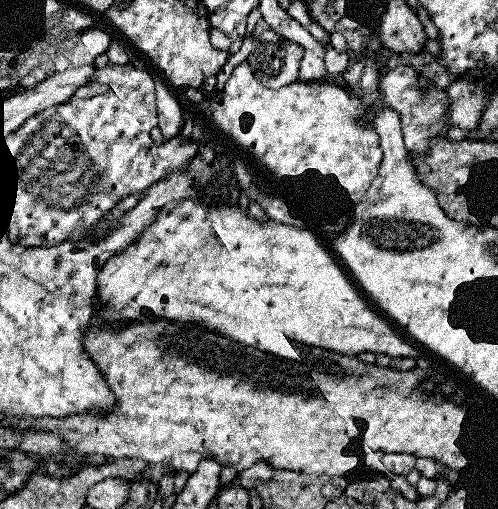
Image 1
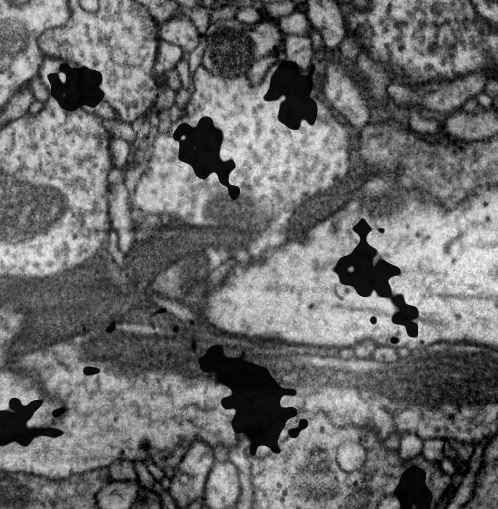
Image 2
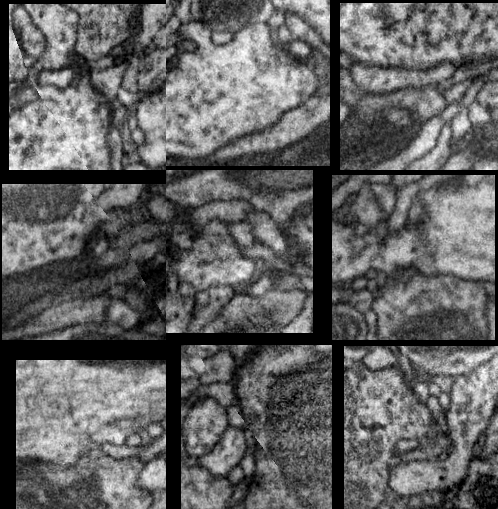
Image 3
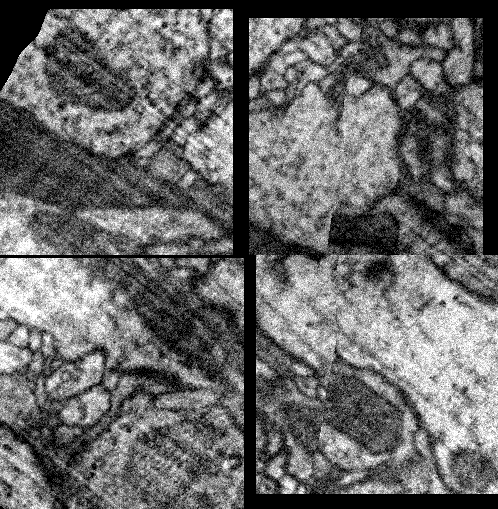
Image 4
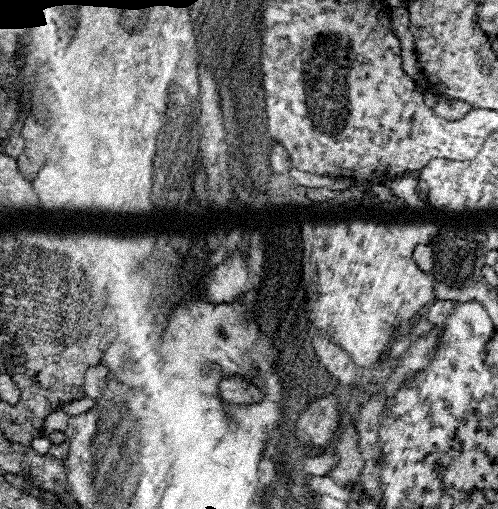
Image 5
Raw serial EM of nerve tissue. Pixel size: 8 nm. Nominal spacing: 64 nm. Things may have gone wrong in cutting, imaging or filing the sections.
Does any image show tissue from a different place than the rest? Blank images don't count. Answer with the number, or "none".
none

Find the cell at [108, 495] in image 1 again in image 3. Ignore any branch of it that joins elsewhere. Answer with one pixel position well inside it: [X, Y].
[161, 474]

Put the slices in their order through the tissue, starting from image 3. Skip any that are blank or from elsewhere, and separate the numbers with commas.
3, 5, 4, 2, 1

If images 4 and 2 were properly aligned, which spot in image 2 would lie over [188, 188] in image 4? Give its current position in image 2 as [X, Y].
[171, 236]

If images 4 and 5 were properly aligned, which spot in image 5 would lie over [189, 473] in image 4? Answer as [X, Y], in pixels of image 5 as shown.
[37, 328]

